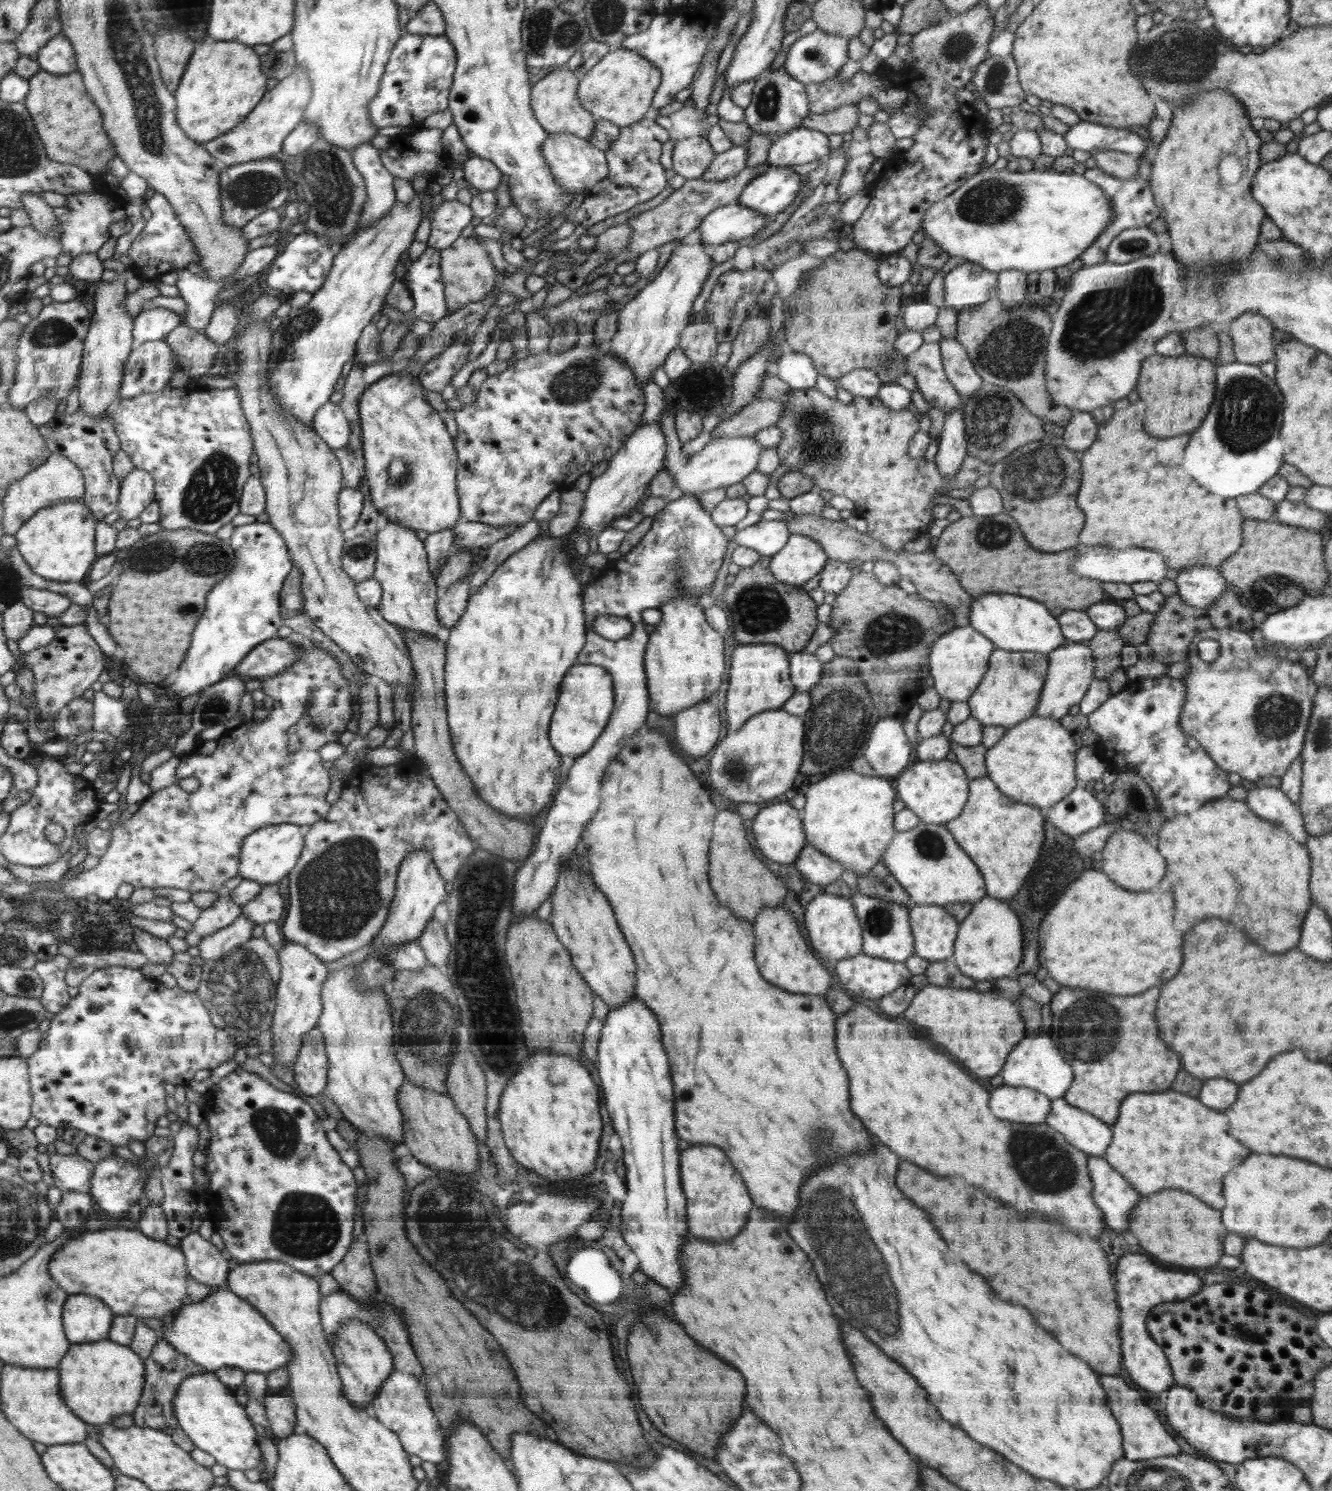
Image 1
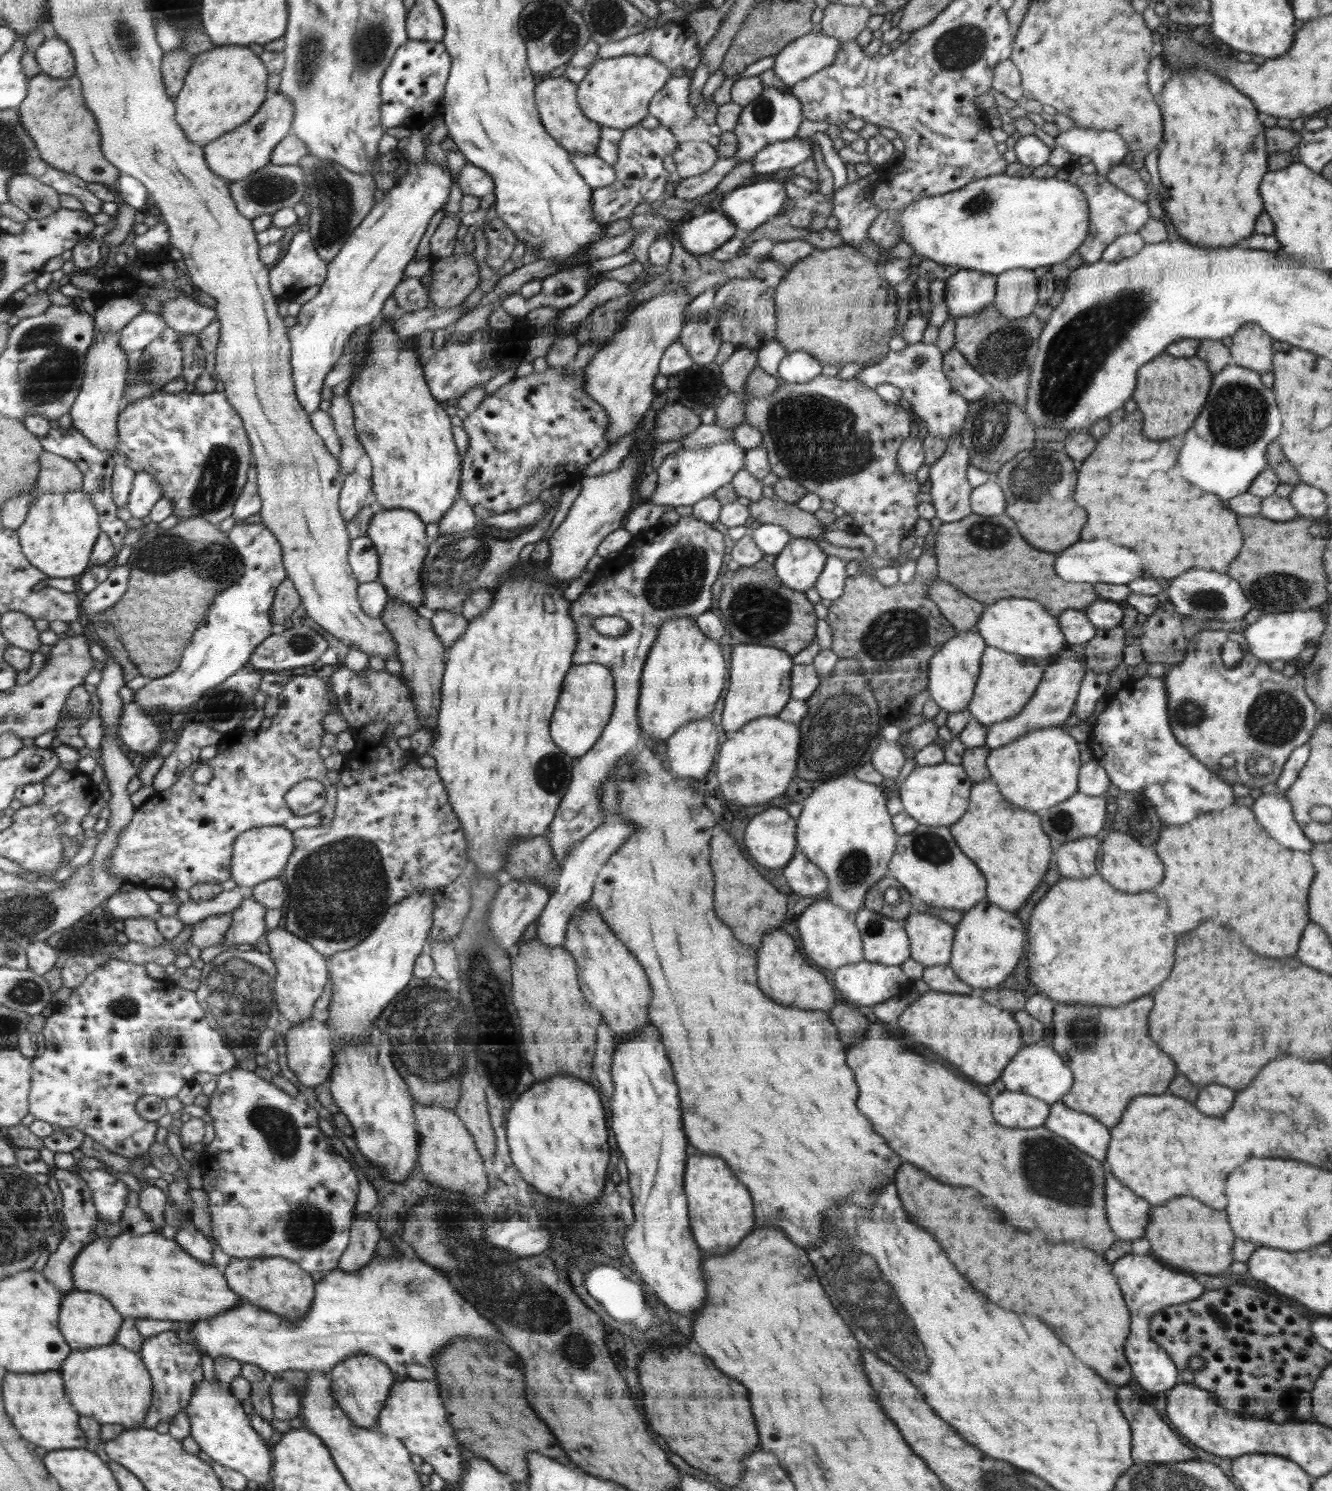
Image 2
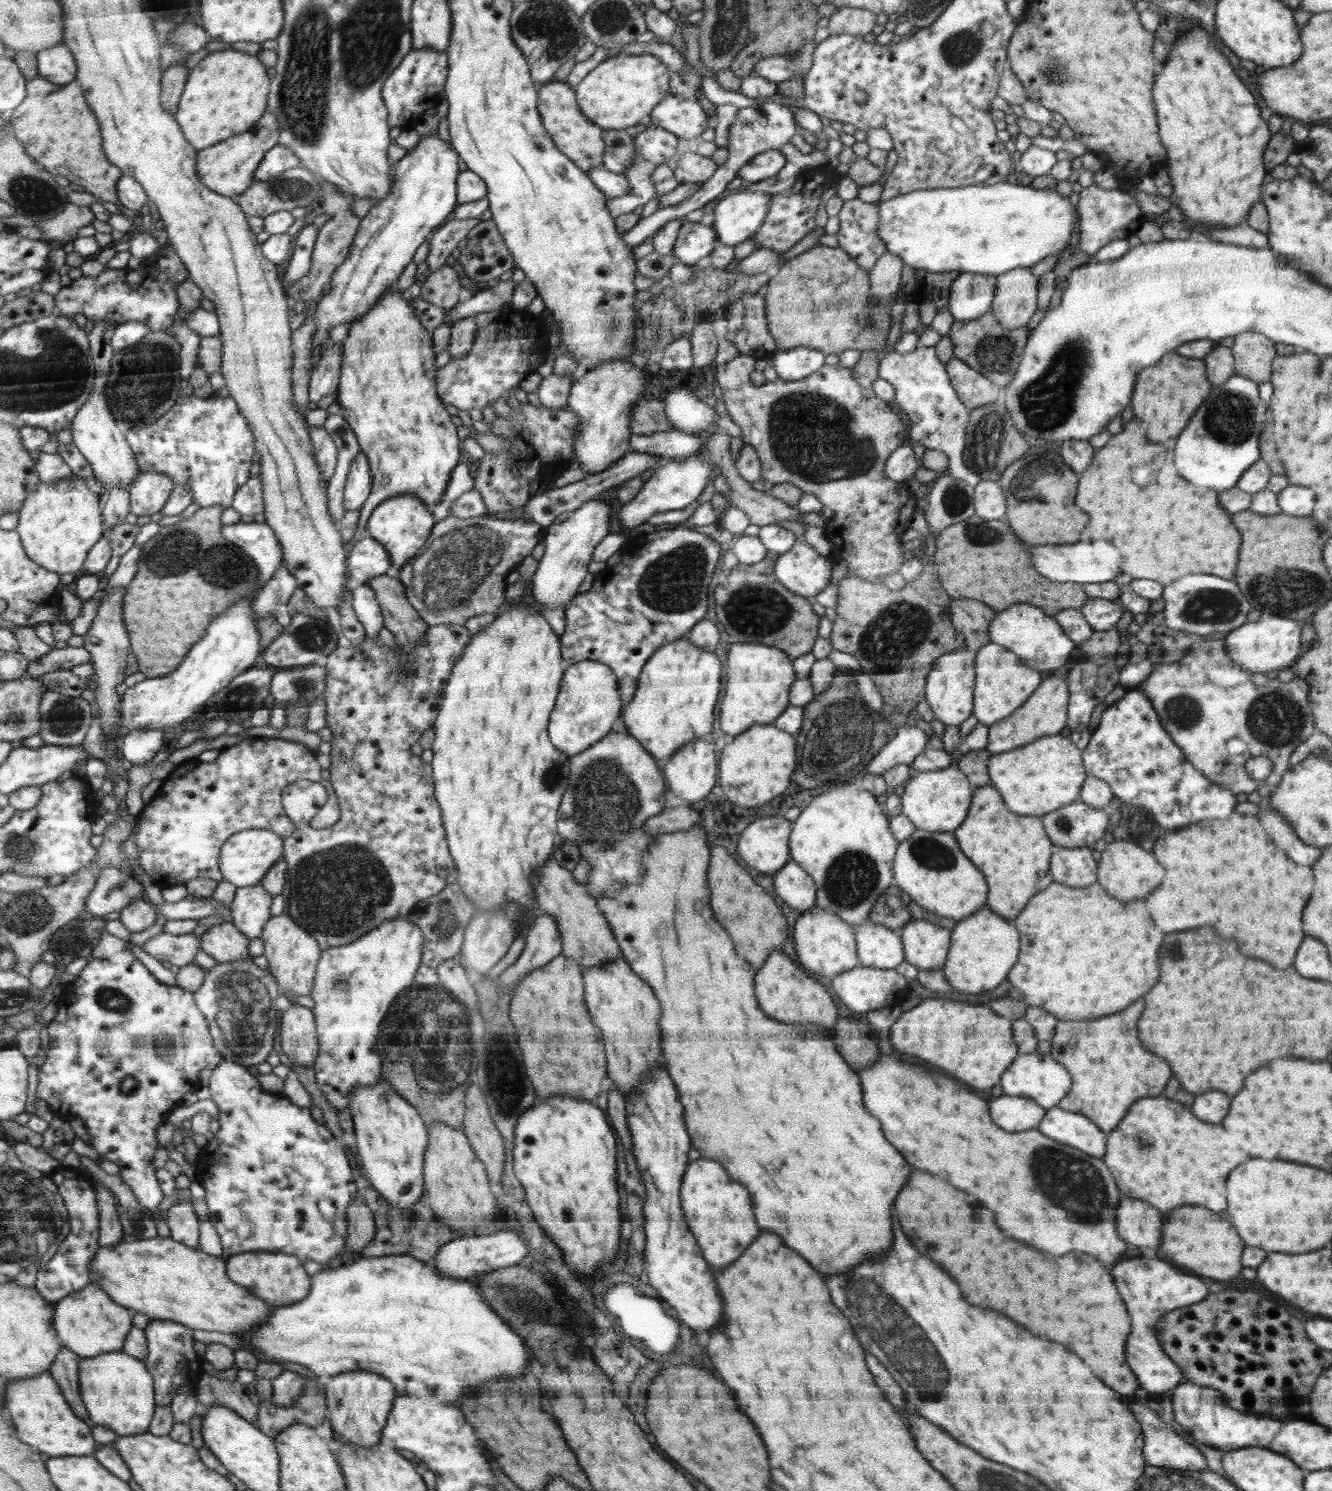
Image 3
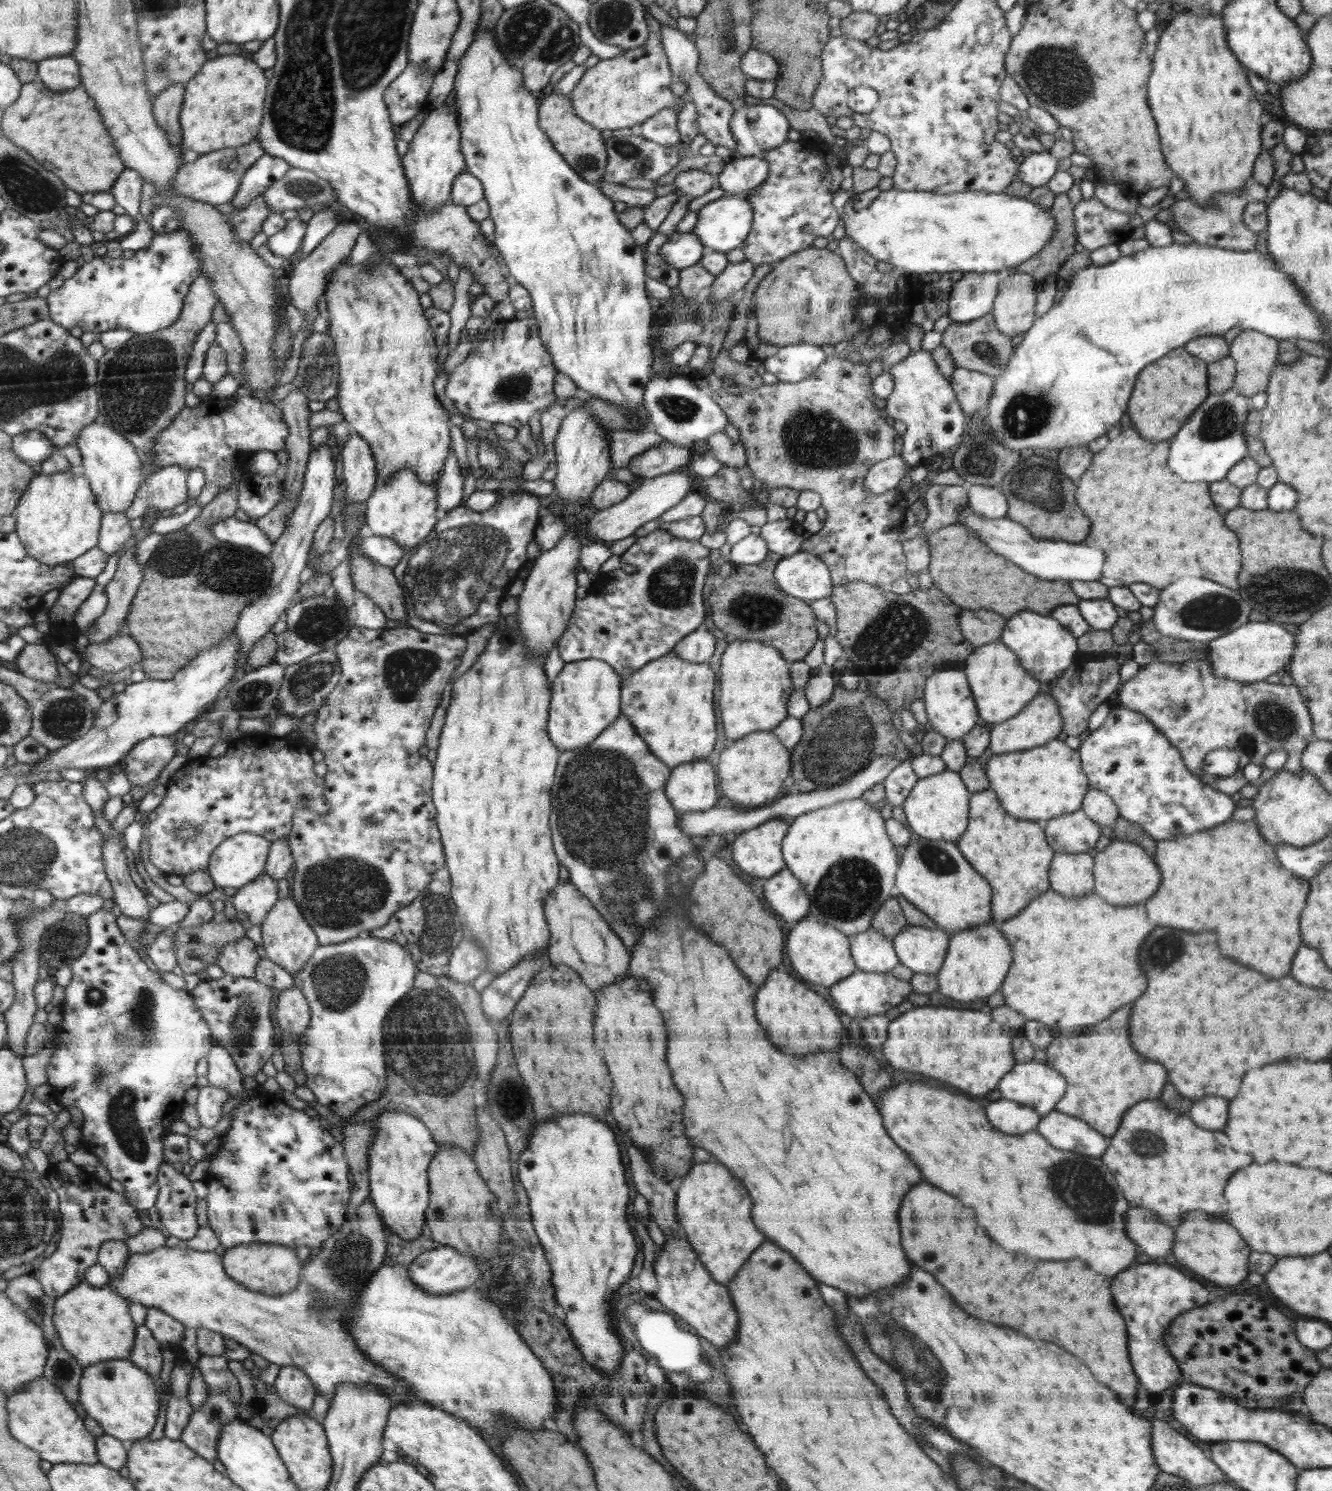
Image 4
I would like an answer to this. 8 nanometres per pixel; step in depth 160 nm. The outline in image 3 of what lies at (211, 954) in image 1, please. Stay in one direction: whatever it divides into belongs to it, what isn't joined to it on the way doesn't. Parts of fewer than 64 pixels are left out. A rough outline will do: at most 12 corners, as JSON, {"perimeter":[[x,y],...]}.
{"perimeter":[[237,888],[230,921],[249,940],[262,936],[272,895]]}

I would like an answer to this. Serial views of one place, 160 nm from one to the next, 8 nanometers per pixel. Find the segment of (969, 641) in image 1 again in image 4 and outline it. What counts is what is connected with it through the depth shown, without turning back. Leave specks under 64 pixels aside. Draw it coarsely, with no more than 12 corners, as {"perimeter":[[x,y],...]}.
{"perimeter":[[962,667],[931,674],[923,699],[932,729],[948,741],[977,726]]}

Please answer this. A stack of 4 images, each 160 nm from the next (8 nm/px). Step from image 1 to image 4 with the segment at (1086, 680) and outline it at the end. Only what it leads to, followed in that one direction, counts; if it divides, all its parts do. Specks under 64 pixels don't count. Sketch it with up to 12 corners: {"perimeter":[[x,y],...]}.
{"perimeter":[[1051,694],[989,726],[989,754],[1030,750],[1056,739],[1062,717]]}

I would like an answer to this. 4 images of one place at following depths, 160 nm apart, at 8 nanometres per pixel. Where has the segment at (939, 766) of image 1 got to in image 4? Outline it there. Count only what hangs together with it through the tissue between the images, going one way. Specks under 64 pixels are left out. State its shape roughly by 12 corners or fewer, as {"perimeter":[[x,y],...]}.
{"perimeter":[[946,769],[918,779],[903,802],[918,836],[956,843],[971,794]]}

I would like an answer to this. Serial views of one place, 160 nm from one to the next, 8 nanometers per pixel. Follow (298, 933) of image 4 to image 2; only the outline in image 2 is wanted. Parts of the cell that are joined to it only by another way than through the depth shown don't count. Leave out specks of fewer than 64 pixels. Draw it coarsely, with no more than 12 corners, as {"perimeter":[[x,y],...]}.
{"perimeter":[[276,927],[266,932],[277,967],[284,1028],[312,1018],[328,986],[328,960]]}

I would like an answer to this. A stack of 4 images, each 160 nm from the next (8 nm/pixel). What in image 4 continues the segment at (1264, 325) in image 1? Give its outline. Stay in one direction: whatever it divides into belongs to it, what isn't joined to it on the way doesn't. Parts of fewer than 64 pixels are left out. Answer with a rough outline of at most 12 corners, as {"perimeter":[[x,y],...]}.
{"perimeter":[[1242,330],[1229,345],[1235,390],[1265,392],[1277,338]]}

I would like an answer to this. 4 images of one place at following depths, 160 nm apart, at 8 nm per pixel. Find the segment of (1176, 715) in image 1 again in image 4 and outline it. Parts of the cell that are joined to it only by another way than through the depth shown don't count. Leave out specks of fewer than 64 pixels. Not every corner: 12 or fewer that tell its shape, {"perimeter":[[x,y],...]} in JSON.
{"perimeter":[[1114,707],[1077,751],[1089,788],[1156,840],[1231,819],[1144,715]]}

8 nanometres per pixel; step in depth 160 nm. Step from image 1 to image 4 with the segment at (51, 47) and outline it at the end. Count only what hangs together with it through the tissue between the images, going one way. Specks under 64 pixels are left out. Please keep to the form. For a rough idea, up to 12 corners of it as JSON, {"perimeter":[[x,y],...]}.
{"perimeter":[[72,55],[37,63],[37,80],[53,91],[82,84]]}

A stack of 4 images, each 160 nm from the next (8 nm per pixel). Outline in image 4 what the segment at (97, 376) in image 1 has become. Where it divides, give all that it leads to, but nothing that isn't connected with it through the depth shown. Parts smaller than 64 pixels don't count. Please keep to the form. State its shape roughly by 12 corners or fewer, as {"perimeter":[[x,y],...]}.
{"perimeter":[[98,419],[80,433],[80,472],[100,510],[125,512],[144,481],[135,445]]}

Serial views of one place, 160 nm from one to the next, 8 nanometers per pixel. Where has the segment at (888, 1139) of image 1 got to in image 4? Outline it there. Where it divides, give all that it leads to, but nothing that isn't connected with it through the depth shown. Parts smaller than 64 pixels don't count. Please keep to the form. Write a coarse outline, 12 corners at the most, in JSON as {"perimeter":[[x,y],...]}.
{"perimeter":[[920,1082],[878,1095],[926,1182],[1042,1260],[1135,1262],[1101,1157]]}

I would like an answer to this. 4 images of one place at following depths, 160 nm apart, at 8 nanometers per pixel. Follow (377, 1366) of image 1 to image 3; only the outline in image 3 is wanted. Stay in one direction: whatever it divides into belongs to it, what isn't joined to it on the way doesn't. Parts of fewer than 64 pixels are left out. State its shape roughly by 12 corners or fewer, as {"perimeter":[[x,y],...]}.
{"perimeter":[[368,1370],[327,1377],[339,1442],[378,1445],[394,1385]]}

